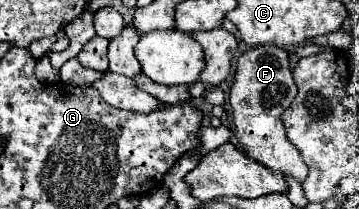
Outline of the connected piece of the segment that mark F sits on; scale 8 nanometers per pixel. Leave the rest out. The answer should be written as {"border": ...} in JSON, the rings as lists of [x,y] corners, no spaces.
{"border":[[[258,45],[238,59],[234,85],[230,89],[230,105],[234,117],[234,135],[246,157],[282,175],[292,175],[298,183],[308,177],[308,167],[300,151],[286,139],[282,113],[292,105],[298,89],[292,77],[288,53],[274,45]]]}

